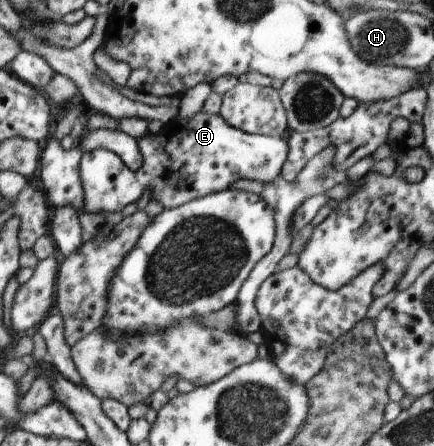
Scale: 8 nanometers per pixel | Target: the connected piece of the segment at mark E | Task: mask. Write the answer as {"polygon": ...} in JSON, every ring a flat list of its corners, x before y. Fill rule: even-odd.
{"polygon":[[201,110,193,118,175,116,162,126,157,134,143,134,137,138,141,163,134,171,119,158,115,151,109,149,93,149,84,152,79,162,79,174,85,194,83,213,121,212,133,202,137,202,145,192,151,193,151,200,162,204,164,209,183,206,190,200,217,194,229,189,233,182,239,180,259,180,259,182,273,182,280,176,283,163,286,160,289,146,287,140,269,135,256,135,231,126,220,114,209,114]]}

